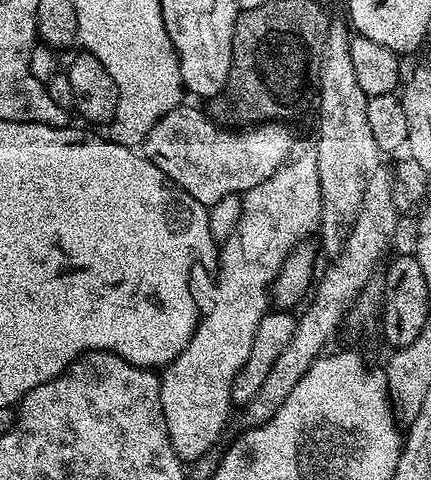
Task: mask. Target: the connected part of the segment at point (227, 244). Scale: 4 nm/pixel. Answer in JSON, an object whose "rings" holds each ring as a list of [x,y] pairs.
{"rings":[[[308,151],[299,157],[293,156],[283,169],[278,170],[270,179],[258,183],[250,192],[243,194],[244,206],[240,218],[232,229],[232,234],[219,246],[220,270],[216,273],[216,290],[212,293],[212,306],[203,310],[192,332],[190,343],[177,355],[175,361],[163,370],[160,377],[160,398],[170,443],[180,460],[195,463],[207,458],[208,453],[220,441],[224,428],[228,425],[228,412],[234,408],[232,384],[236,372],[244,363],[254,343],[258,323],[270,312],[270,294],[273,281],[292,250],[309,240],[308,236],[317,232],[322,211],[322,191],[318,177],[318,159],[315,152]]]}

